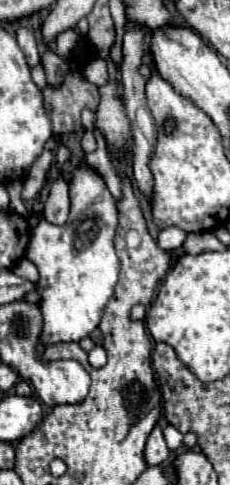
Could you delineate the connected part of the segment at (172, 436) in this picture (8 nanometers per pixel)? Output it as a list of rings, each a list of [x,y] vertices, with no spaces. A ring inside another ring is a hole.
[[[167,425],[167,429],[163,431],[163,435],[165,435],[167,447],[169,447],[171,451],[175,451],[175,449],[179,449],[179,447],[183,445],[183,433],[181,433],[179,429],[175,429],[173,425]]]

